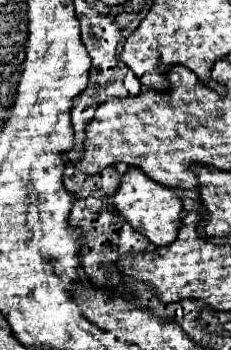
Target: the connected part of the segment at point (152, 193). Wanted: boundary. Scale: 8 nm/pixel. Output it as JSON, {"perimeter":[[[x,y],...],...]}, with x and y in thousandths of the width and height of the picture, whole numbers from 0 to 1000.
{"perimeter":[[[554,477],[494,557],[450,557],[442,546],[416,546],[372,569],[372,591],[398,609],[433,609],[450,591],[485,591],[519,620],[537,620],[597,666],[615,666],[675,706],[736,700],[762,683],[788,626],[788,569],[771,563],[771,551],[658,517],[597,477]]]}

